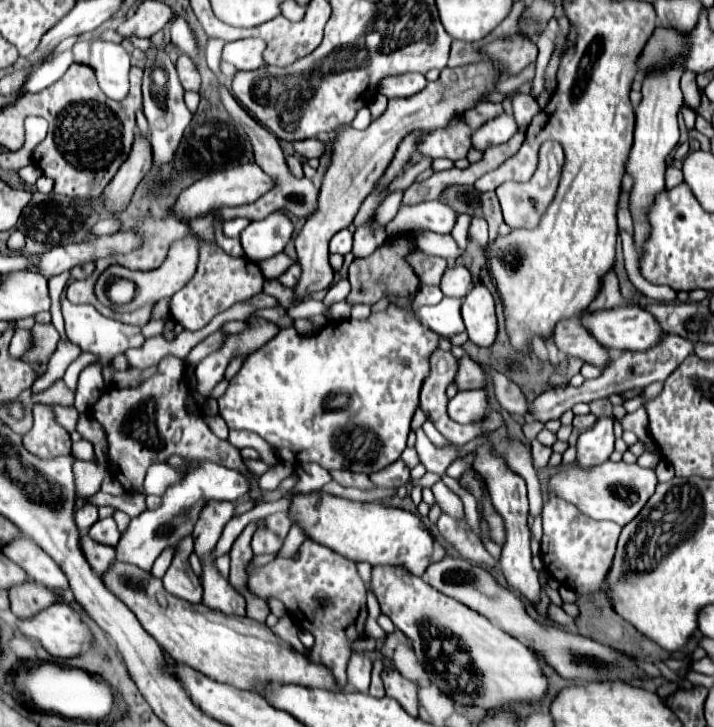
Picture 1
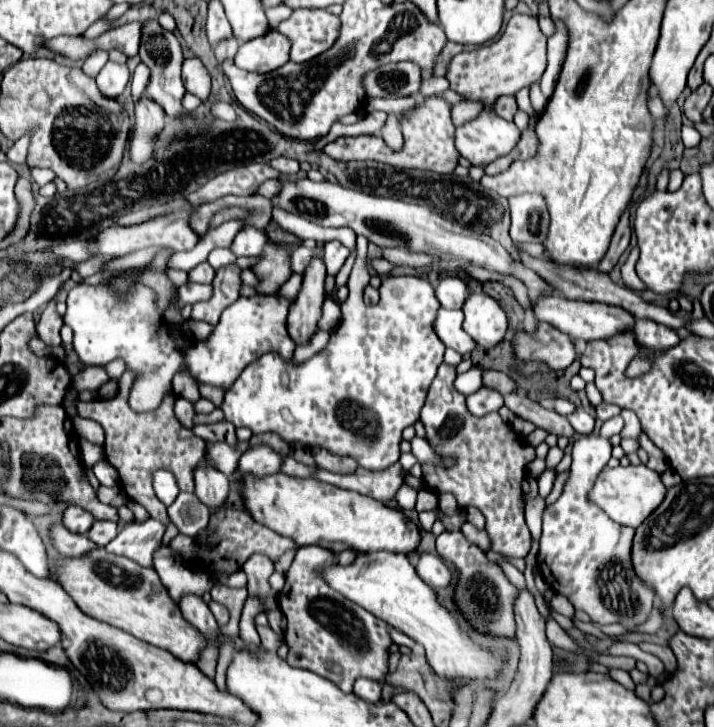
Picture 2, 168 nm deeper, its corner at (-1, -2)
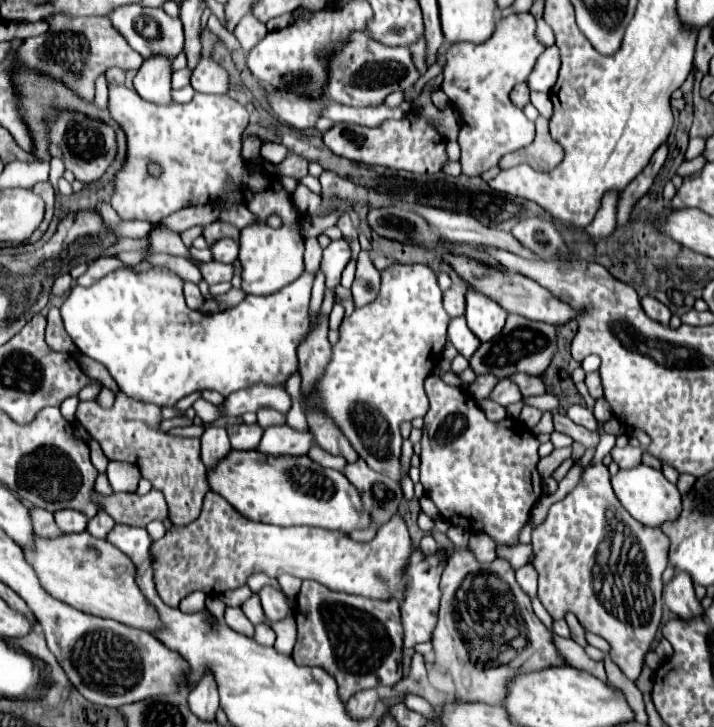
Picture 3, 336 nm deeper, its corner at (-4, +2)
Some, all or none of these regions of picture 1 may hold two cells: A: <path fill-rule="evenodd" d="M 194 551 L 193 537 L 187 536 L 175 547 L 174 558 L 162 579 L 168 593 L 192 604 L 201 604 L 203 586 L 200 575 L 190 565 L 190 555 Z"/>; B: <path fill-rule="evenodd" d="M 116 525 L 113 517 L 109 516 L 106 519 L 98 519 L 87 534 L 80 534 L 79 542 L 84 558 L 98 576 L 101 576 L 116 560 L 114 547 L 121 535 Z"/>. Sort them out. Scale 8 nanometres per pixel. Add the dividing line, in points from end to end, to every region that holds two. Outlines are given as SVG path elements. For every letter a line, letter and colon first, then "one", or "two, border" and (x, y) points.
A: one
B: two, border (87, 533), (97, 542), (113, 547)

